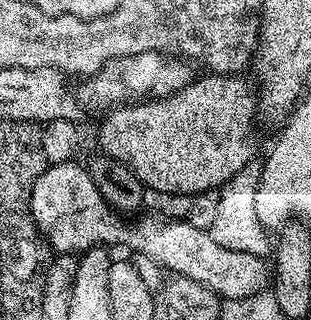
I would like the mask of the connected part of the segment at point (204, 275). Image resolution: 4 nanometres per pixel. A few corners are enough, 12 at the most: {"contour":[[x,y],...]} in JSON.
{"contour":[[76,161],[33,182],[27,213],[62,255],[130,246],[218,299],[264,291],[264,257],[160,216],[124,222]]}

